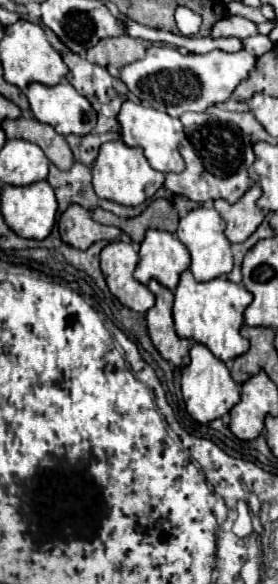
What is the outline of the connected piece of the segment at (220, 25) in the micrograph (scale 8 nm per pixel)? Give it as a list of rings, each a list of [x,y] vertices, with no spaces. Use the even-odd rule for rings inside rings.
[[[227,16],[223,20],[219,20],[213,30],[211,30],[211,36],[213,38],[231,38],[231,36],[237,36],[237,38],[245,38],[245,36],[255,36],[259,34],[257,32],[257,24],[243,18],[243,16]]]

